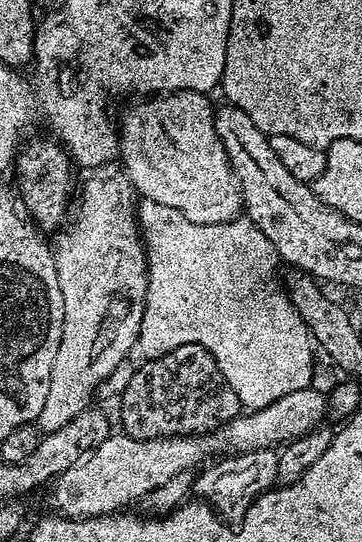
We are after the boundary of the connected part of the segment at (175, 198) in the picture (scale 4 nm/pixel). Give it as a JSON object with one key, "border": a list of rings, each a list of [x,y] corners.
{"border":[[[188,89],[178,93],[151,95],[140,105],[135,105],[117,125],[119,134],[119,157],[123,161],[122,172],[126,174],[140,198],[153,203],[165,203],[173,211],[181,211],[185,219],[202,225],[229,223],[243,213],[243,192],[235,182],[229,155],[217,135],[215,109],[206,92]]]}

